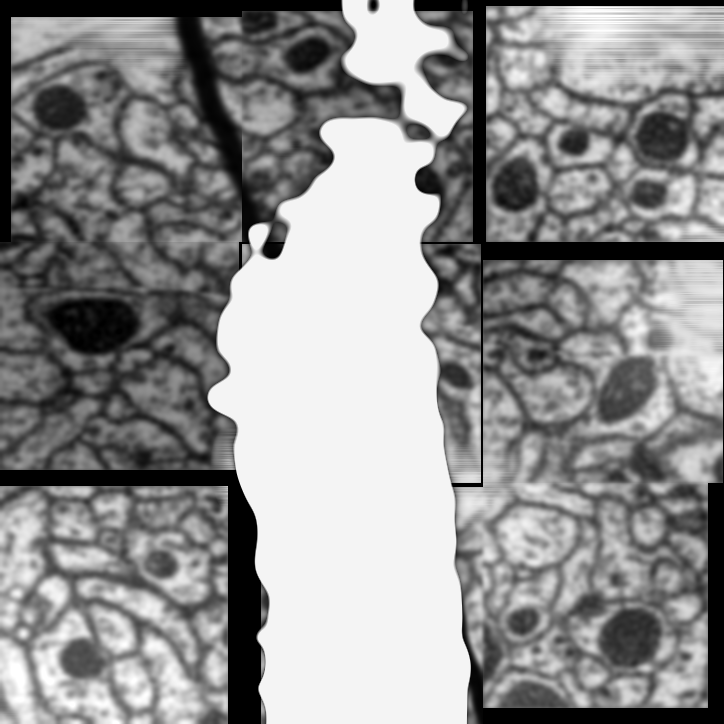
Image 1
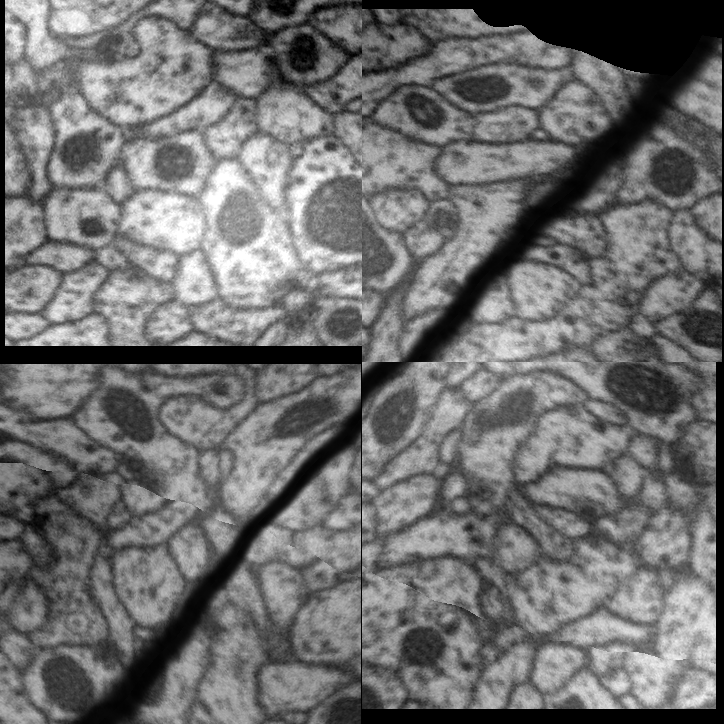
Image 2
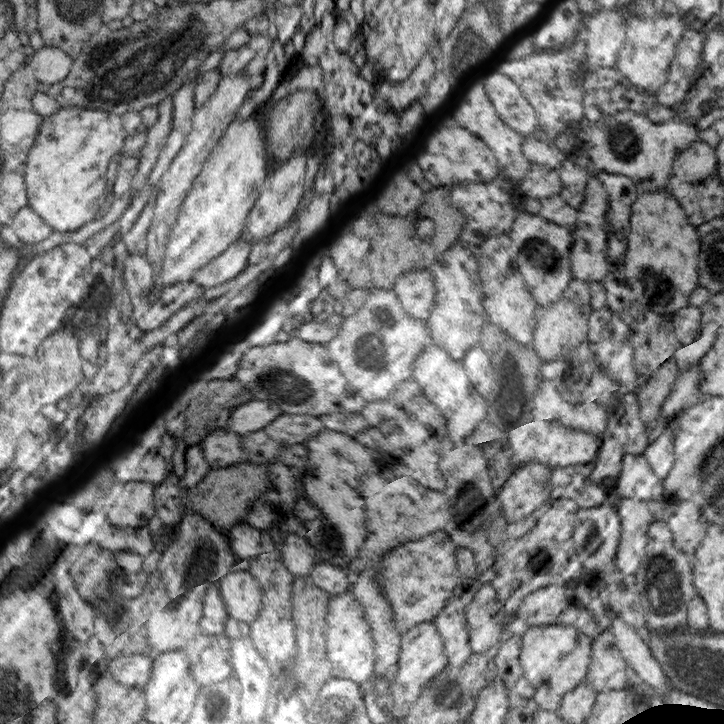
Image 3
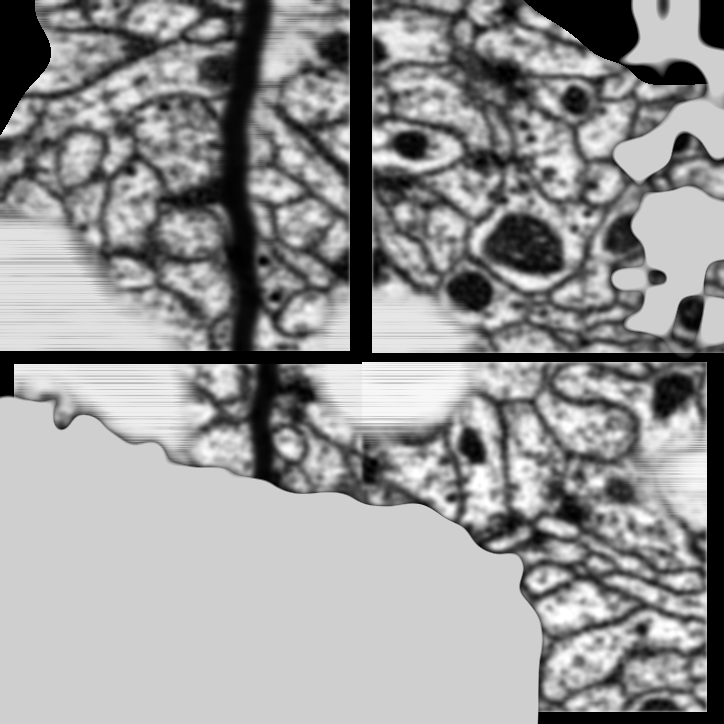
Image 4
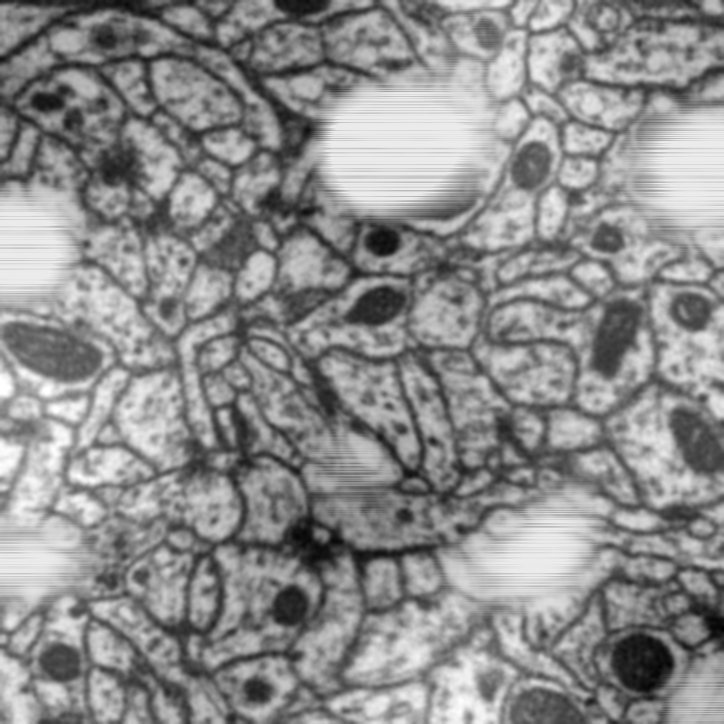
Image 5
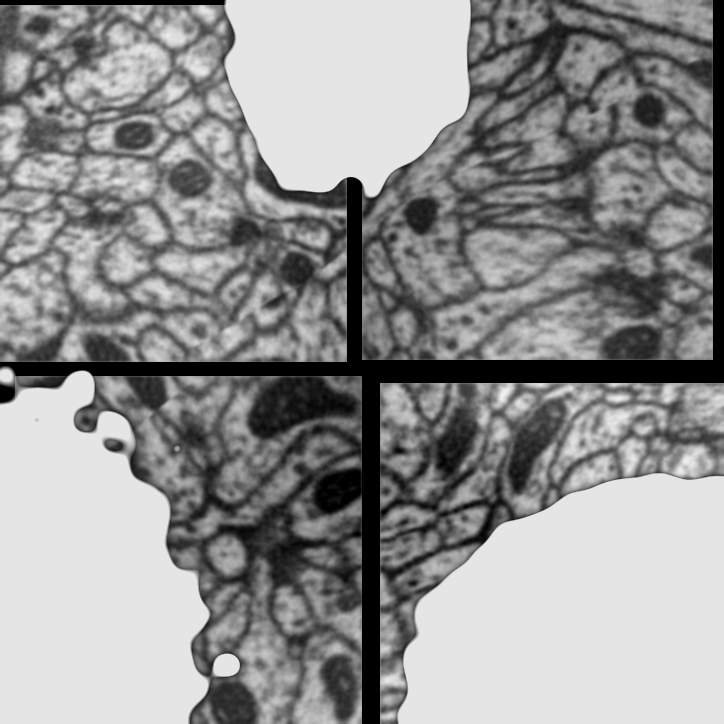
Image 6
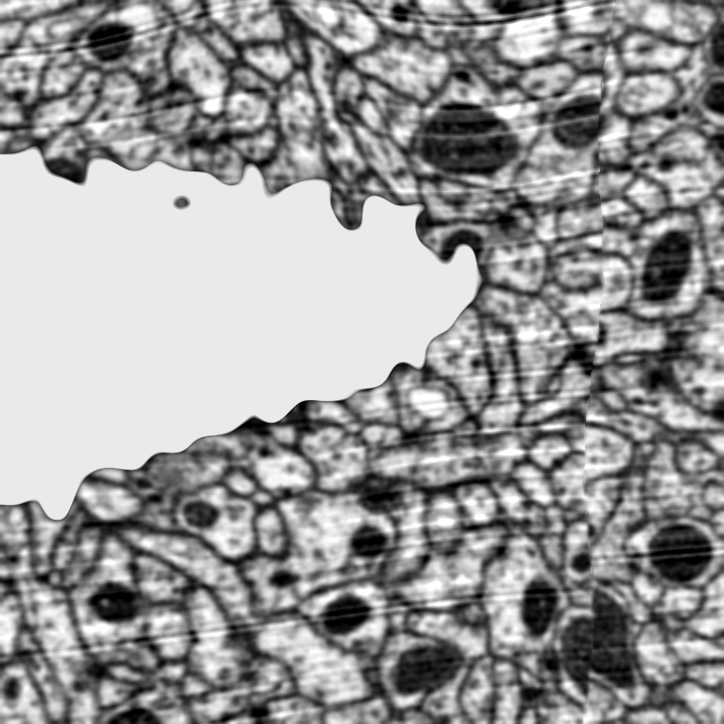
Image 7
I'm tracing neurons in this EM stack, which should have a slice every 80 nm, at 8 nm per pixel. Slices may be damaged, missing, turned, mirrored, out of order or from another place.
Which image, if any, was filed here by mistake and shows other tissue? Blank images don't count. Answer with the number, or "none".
3

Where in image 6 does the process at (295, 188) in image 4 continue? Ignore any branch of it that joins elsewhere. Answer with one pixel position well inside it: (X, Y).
(543, 118)

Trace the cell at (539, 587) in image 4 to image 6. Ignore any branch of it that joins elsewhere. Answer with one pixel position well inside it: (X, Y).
(227, 556)

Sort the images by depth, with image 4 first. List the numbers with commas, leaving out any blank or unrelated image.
4, 5, 7, 1, 2, 6

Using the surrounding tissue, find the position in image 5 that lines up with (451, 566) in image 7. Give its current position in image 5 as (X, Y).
(386, 638)

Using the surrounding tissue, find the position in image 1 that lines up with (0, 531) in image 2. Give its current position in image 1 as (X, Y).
(688, 510)

